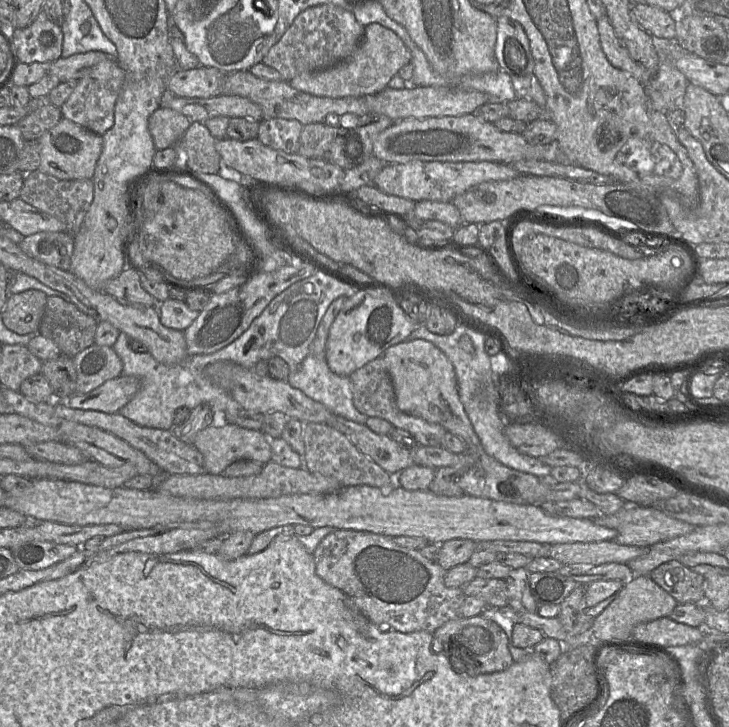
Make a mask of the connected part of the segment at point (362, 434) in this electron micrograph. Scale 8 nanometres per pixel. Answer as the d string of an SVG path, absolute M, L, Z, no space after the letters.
M339 415L330 418L325 424L345 435L363 454L392 476L415 465L410 449L400 446L388 435L373 432L365 424Z

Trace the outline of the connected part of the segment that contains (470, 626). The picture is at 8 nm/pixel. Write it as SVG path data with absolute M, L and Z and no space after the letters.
M479 615L451 620L437 628L433 632L432 650L446 655L457 672L476 676L508 669L514 663L508 645L505 631L496 622Z

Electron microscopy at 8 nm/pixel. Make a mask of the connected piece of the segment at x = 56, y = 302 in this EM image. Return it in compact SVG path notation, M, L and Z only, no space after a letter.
M49 296L38 332L52 340L62 356L73 358L94 344L97 325L70 301Z

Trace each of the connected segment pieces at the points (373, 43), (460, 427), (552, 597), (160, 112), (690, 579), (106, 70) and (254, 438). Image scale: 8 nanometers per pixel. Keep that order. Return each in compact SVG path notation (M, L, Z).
M378 23L365 26L363 37L354 52L336 65L317 72L304 73L288 81L296 90L315 96L361 97L383 91L398 70L411 62L411 53L391 30Z
M415 339L389 347L382 357L393 383L397 407L408 415L439 424L461 438L467 445L465 452L478 462L478 456L485 451L460 401L455 370L447 356L433 343Z
M558 571L534 572L529 576L530 591L537 605L560 605L579 584Z
M159 107L149 117L148 128L156 150L174 146L191 125L182 113L168 107Z
M678 560L665 562L649 573L649 577L678 603L703 603L705 577Z
M107 58L95 66L81 79L66 102L60 107L61 114L74 123L103 136L114 124L115 105L126 80L126 72L114 58Z
M234 423L223 426L211 425L197 433L192 445L202 454L205 472L220 475L233 462L252 460L261 464L271 461L270 439L260 430L250 430Z

